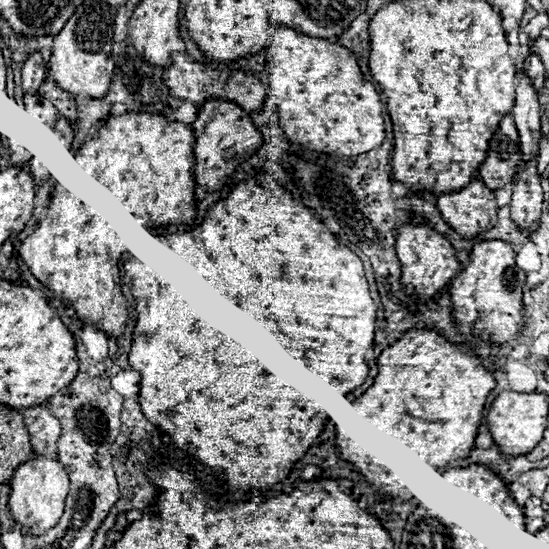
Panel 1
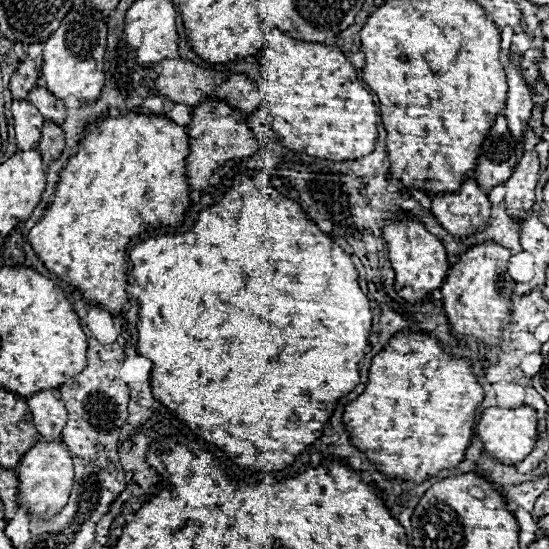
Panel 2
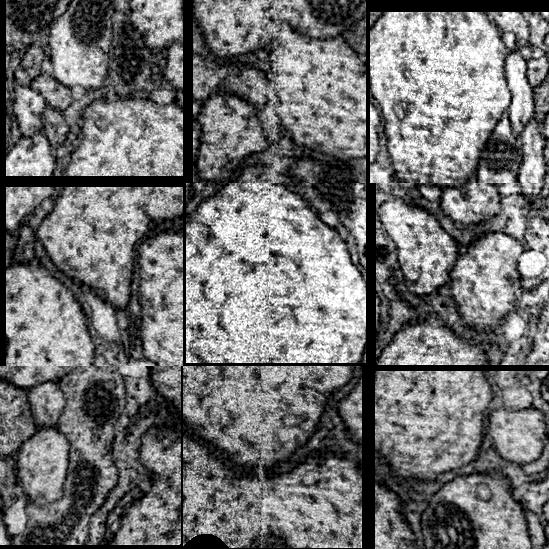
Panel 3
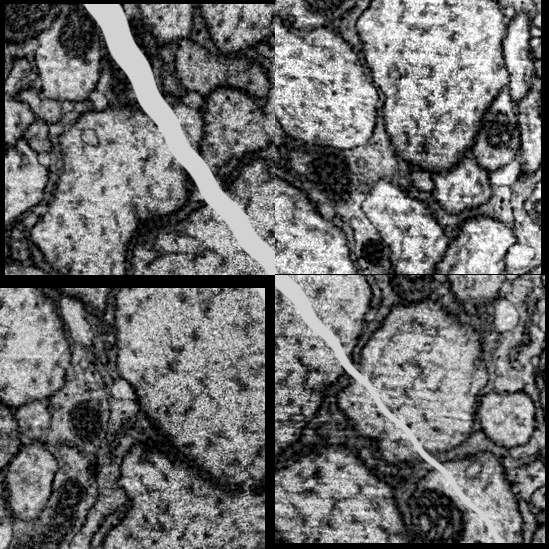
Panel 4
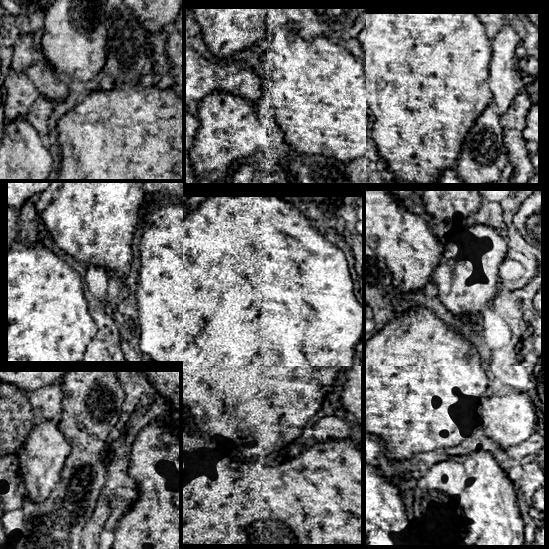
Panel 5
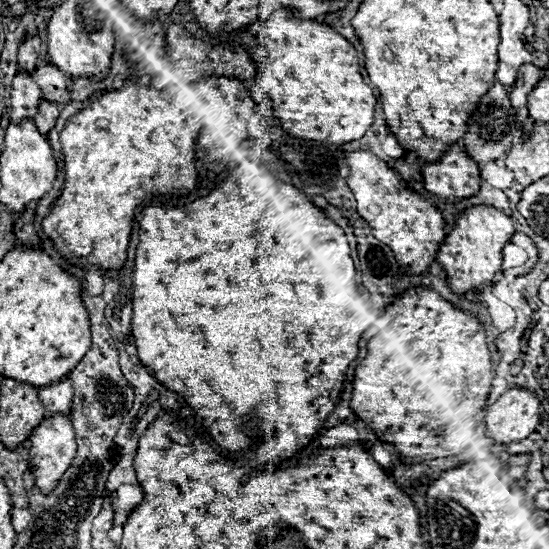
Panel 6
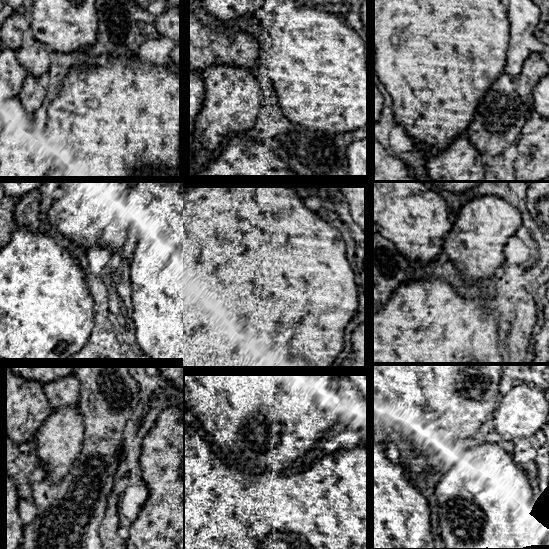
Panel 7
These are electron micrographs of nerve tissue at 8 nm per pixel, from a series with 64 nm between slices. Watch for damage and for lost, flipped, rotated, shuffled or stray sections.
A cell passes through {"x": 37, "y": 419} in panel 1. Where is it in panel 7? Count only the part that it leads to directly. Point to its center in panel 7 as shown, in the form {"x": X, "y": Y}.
{"x": 62, "y": 394}

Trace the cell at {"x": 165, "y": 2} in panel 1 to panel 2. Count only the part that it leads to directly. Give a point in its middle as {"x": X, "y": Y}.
{"x": 151, "y": 31}

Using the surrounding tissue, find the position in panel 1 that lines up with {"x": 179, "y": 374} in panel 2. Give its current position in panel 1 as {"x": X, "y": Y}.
{"x": 168, "y": 388}

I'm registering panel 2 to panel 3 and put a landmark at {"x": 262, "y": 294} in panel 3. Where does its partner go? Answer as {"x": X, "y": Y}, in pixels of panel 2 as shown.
{"x": 259, "y": 298}

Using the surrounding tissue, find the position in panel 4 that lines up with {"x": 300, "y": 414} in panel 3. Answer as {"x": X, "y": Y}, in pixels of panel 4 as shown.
{"x": 296, "y": 412}

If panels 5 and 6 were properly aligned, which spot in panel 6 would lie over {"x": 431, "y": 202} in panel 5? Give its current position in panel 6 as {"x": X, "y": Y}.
{"x": 435, "y": 189}

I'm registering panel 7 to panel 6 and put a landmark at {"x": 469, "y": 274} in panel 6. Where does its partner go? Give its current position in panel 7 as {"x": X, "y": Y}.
{"x": 475, "y": 271}

